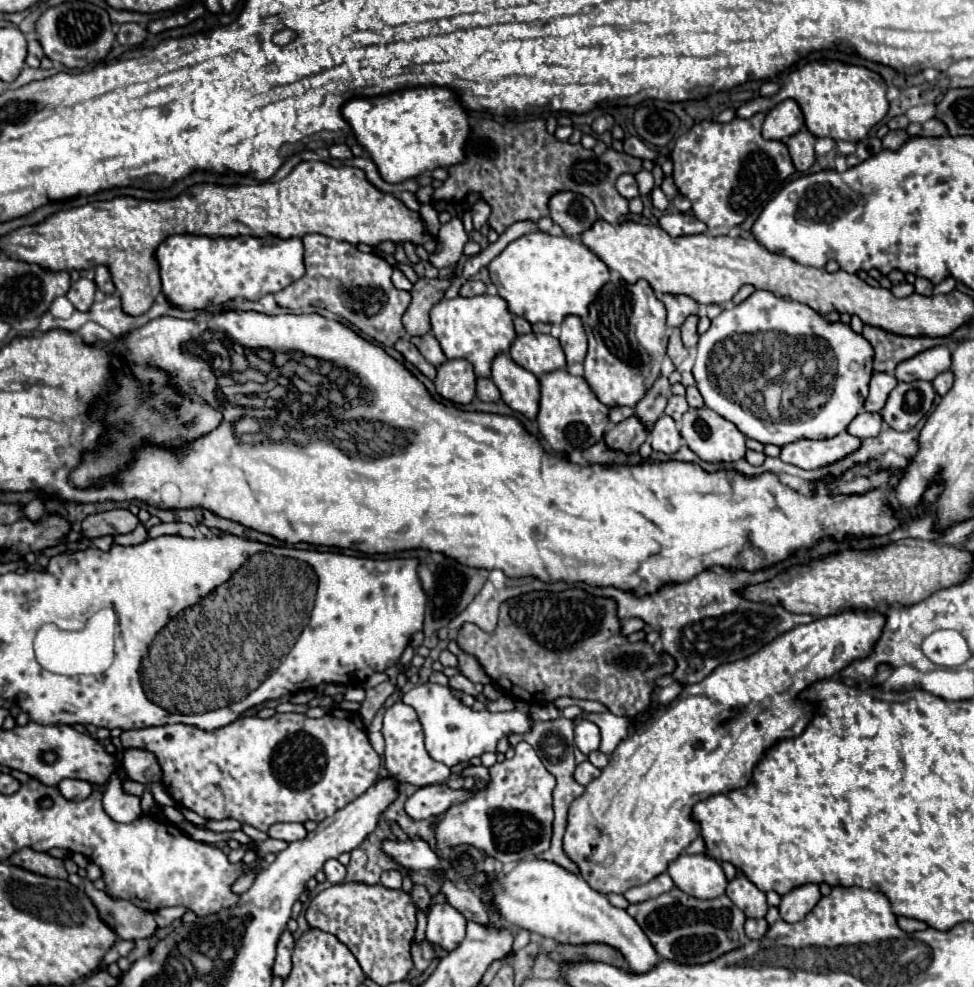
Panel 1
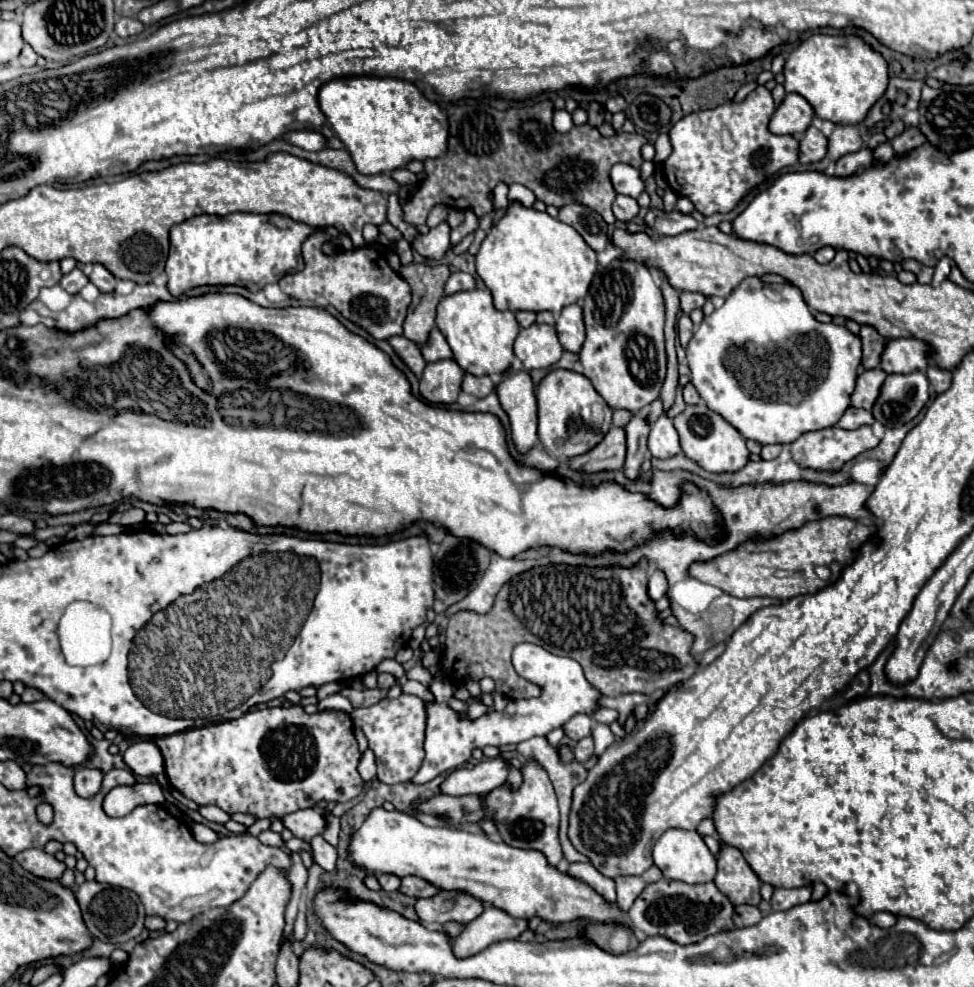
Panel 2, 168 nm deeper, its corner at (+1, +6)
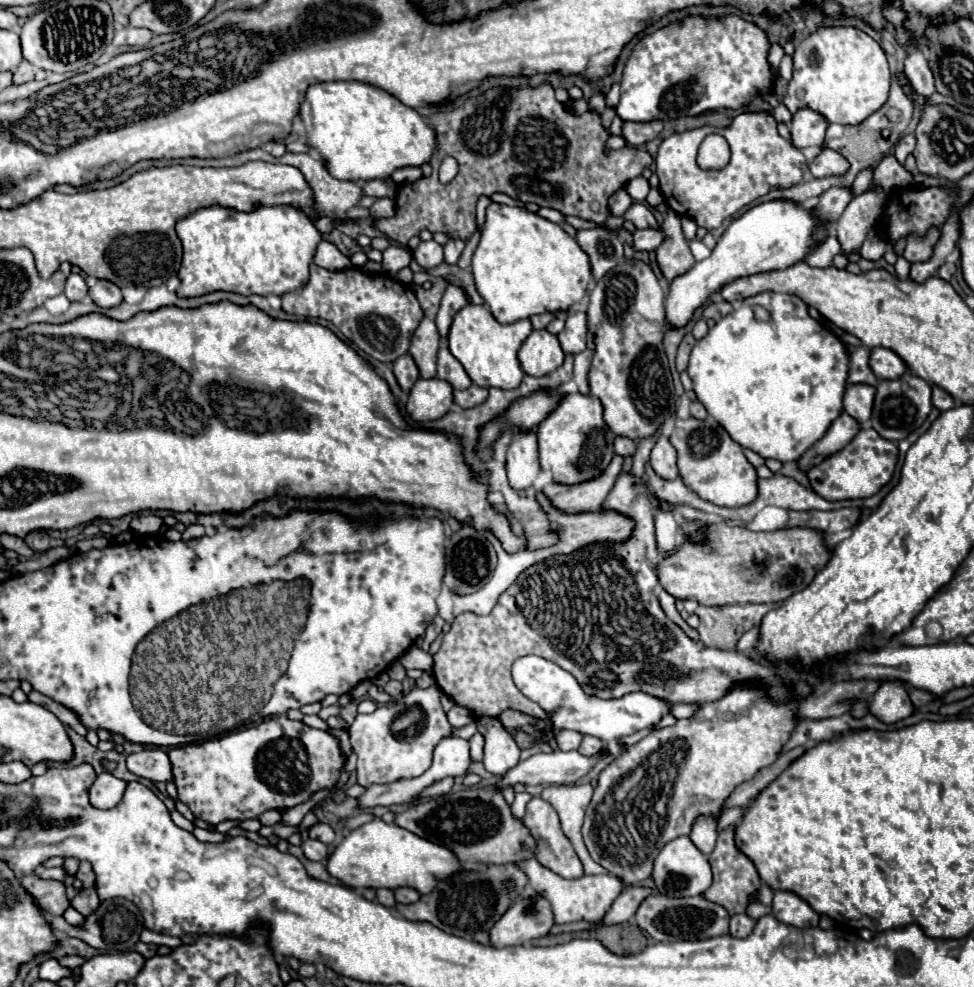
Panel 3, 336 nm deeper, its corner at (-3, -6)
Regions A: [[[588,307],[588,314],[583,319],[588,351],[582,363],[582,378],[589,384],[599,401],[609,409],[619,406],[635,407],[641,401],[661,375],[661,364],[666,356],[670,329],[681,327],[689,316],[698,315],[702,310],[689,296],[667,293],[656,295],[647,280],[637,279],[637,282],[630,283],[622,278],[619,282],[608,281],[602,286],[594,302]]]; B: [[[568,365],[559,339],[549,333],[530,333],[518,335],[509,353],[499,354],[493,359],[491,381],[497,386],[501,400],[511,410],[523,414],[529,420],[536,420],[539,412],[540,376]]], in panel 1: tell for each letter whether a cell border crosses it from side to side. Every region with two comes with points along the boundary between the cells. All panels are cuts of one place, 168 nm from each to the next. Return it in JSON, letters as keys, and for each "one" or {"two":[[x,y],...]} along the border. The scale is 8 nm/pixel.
{"A":{"two":[[658,295],[665,309],[665,323],[670,328]]},"B":{"two":[[508,353],[515,362],[527,369],[537,379]]}}

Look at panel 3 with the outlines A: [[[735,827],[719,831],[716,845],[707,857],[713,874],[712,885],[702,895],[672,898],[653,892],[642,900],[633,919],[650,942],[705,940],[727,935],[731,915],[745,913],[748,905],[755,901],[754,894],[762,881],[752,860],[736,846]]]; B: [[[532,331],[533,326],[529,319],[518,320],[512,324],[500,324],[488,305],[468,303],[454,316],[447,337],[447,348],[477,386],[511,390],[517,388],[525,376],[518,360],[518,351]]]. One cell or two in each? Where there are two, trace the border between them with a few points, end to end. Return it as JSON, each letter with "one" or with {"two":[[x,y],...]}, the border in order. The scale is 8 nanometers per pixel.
{"A":{"two":[[701,895],[721,905],[730,915]]},"B":"one"}

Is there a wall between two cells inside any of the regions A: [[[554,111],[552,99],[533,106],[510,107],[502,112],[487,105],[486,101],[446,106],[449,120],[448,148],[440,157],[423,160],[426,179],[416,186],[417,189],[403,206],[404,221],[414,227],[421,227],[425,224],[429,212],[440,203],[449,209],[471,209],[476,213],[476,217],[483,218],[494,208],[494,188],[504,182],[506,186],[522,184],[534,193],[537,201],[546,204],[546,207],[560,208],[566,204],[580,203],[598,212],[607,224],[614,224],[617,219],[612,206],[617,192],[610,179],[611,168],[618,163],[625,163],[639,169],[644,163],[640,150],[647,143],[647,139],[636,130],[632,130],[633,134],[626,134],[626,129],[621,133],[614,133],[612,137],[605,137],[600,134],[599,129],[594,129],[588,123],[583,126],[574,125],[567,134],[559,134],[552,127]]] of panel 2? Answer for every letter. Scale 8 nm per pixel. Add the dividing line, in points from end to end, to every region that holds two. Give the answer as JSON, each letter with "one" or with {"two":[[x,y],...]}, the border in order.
{"A":"one"}

